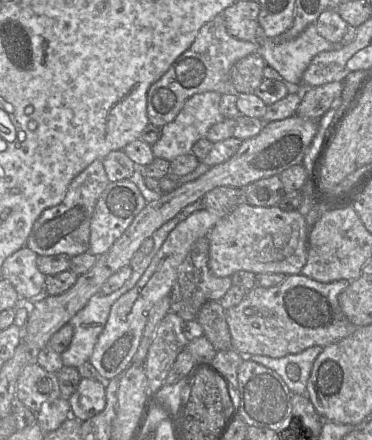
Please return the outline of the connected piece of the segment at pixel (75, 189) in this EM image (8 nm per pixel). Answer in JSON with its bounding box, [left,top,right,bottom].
[26,160,109,258]

